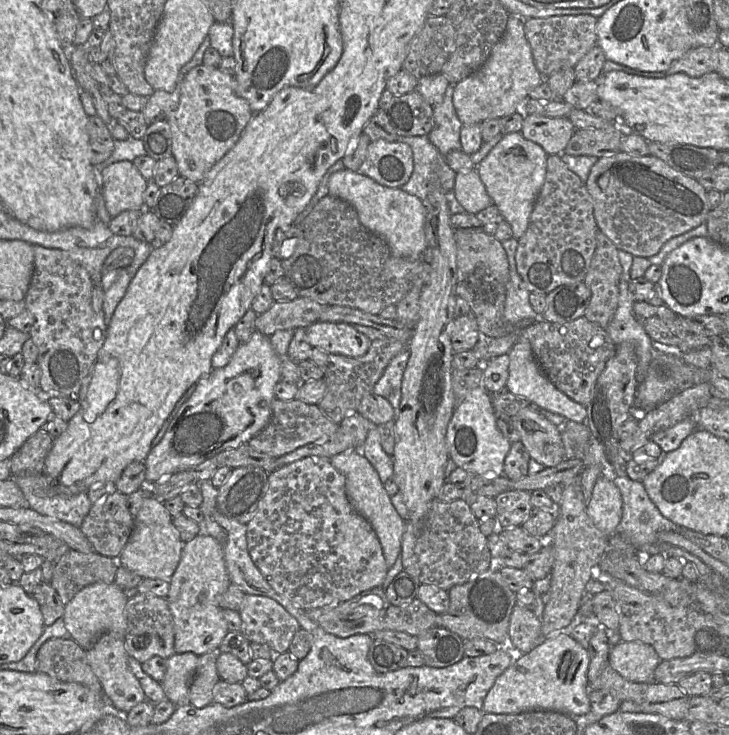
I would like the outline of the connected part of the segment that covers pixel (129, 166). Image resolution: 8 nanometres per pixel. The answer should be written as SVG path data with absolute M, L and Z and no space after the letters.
M119 161L101 172L101 194L113 218L125 210L145 210L143 195L148 181L132 161Z

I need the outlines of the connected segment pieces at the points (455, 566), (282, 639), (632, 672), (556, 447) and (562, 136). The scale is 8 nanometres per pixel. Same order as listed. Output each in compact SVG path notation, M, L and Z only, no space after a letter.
M436 498L421 519L406 521L400 557L403 570L417 578L421 584L437 586L446 591L487 571L491 566L492 558L487 537L480 531L477 518L471 511L470 504L461 498L449 502Z
M246 594L239 613L241 633L250 643L266 645L275 655L289 652L293 637L301 629L295 617L266 596Z
M620 641L611 647L608 661L625 679L637 683L652 683L655 682L655 669L662 659L649 644Z
M528 407L521 409L512 418L531 458L546 468L564 460L565 450L559 428L555 424Z
M528 115L523 119L521 134L540 145L548 155L561 155L576 128L567 117Z

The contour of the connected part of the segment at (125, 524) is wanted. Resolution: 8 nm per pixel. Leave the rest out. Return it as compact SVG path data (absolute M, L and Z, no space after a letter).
M111 490L92 504L79 528L99 555L118 559L133 531L135 517L126 507L126 498Z

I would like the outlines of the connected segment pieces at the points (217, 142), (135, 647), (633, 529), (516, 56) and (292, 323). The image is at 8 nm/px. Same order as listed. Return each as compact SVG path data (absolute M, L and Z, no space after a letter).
M201 64L182 75L179 82L179 104L167 118L172 156L180 176L200 183L209 169L235 146L254 113L249 103L237 95L235 77L225 74L218 67Z
M138 593L127 600L125 614L127 625L124 642L130 657L142 664L154 656L168 659L176 654L173 616L165 598Z
M617 475L613 482L619 488L623 500L622 518L616 533L619 533L636 547L638 550L638 560L643 566L650 556L662 553L658 547L658 533L662 531L679 532L681 527L660 512L648 496L643 482L632 480L627 475Z
M510 15L503 37L487 61L473 74L454 85L453 105L463 125L481 124L514 114L518 104L529 97L539 84L546 82L535 66L532 50L525 35L524 20Z
M298 297L287 302L274 302L262 314L257 315L256 331L271 336L277 330L306 328L319 321L325 307L338 305L319 304L306 297Z

